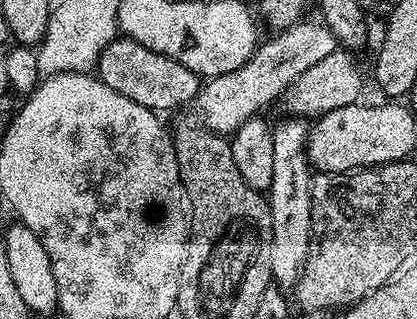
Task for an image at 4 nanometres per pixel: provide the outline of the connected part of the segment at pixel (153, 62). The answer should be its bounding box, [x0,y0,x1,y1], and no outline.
[95,35,201,111]

